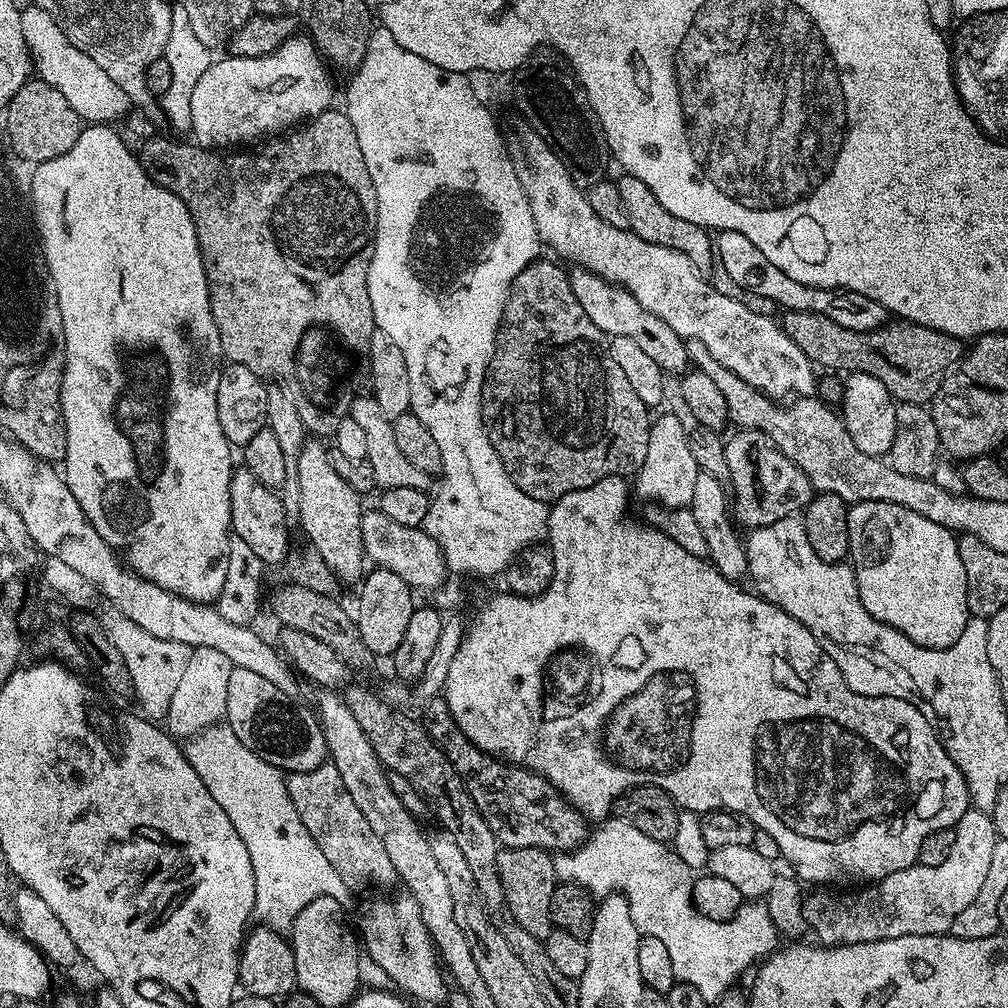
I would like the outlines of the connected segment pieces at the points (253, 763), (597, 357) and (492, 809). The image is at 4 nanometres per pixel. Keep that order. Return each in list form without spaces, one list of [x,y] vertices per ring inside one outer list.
[[[227,726],[197,733],[183,749],[190,766],[194,766],[214,802],[226,810],[226,818],[234,822],[238,838],[250,850],[250,866],[254,866],[254,916],[263,927],[287,933],[298,912],[322,895],[337,899],[345,910],[351,909],[353,893],[338,878],[338,870],[326,862],[318,842],[314,842],[298,816],[290,800],[285,773],[258,758],[250,746],[242,746],[238,734]]]
[[[537,258],[533,264],[525,266],[522,274],[518,274],[518,278],[514,278],[512,283],[512,291],[508,294],[508,301],[500,319],[500,329],[496,335],[494,354],[488,363],[488,377],[484,379],[482,418],[490,442],[498,454],[498,458],[502,458],[502,466],[506,466],[510,478],[514,478],[518,490],[522,490],[527,496],[535,500],[554,502],[574,490],[594,486],[594,482],[598,482],[607,476],[628,478],[639,472],[640,467],[646,462],[646,446],[650,442],[648,432],[652,429],[652,420],[650,419],[648,405],[639,400],[628,388],[622,370],[618,370],[618,362],[614,362],[614,358],[610,358],[609,337],[605,336],[602,330],[598,330],[598,326],[594,326],[594,322],[590,322],[586,310],[582,310],[578,298],[574,298],[574,290],[568,281],[569,273],[563,272],[559,268],[561,265],[555,259],[552,259],[553,261],[544,259]]]
[[[433,699],[431,704],[432,709],[428,712],[428,720],[426,719],[428,732],[432,739],[443,747],[448,760],[458,770],[470,798],[474,798],[474,806],[478,806],[482,818],[486,818],[486,826],[490,826],[490,830],[495,834],[497,844],[504,848],[542,848],[549,854],[559,854],[579,848],[589,838],[589,821],[560,795],[560,791],[550,781],[526,767],[483,752],[466,738],[466,734],[462,734],[462,730],[458,730],[443,699]]]

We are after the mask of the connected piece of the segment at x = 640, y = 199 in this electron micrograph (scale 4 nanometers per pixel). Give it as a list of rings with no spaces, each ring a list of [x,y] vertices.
[[[627,174],[621,175],[617,183],[617,188],[622,196],[623,205],[626,210],[626,218],[629,219],[629,229],[638,238],[646,242],[654,242],[658,246],[666,246],[670,250],[678,250],[694,262],[694,266],[705,274],[711,273],[712,261],[714,259],[714,240],[709,229],[699,228],[694,222],[686,222],[683,218],[677,218],[654,198],[654,190],[642,182],[642,178],[634,178]]]

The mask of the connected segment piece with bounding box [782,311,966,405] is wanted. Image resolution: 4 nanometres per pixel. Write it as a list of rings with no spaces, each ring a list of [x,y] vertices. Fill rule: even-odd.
[[[785,311],[783,315],[784,333],[792,339],[794,346],[798,346],[806,353],[813,365],[820,367],[821,364],[824,370],[835,370],[840,374],[849,372],[870,374],[870,378],[878,378],[878,382],[882,382],[882,386],[890,390],[892,399],[900,404],[927,405],[935,397],[936,391],[944,385],[944,377],[953,371],[966,355],[965,345],[960,345],[963,343],[957,337],[942,334],[938,330],[930,330],[926,326],[911,324],[909,320],[897,319],[895,322],[885,324],[883,328],[859,332],[846,330],[846,326],[838,326],[838,322],[830,322],[830,318],[822,314]]]

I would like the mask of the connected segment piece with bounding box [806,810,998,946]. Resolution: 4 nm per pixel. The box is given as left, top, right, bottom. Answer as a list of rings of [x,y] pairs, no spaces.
[[[969,810],[955,826],[954,854],[942,862],[942,866],[921,868],[913,866],[890,874],[875,886],[860,886],[855,890],[844,890],[839,896],[836,890],[816,890],[806,900],[806,920],[811,931],[816,931],[815,939],[824,946],[837,944],[857,944],[858,942],[874,942],[886,938],[902,938],[910,934],[923,936],[942,936],[952,931],[954,918],[978,898],[978,890],[982,890],[982,882],[986,882],[986,873],[990,871],[990,861],[994,855],[997,842],[996,823],[986,812]]]

